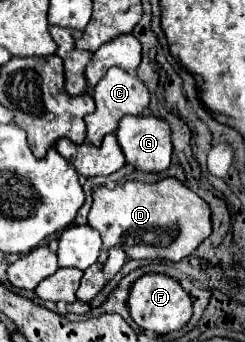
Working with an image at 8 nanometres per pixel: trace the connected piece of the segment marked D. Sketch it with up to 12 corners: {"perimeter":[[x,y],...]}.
{"perimeter":[[171,176],[95,186],[89,226],[127,258],[177,262],[213,232]]}

